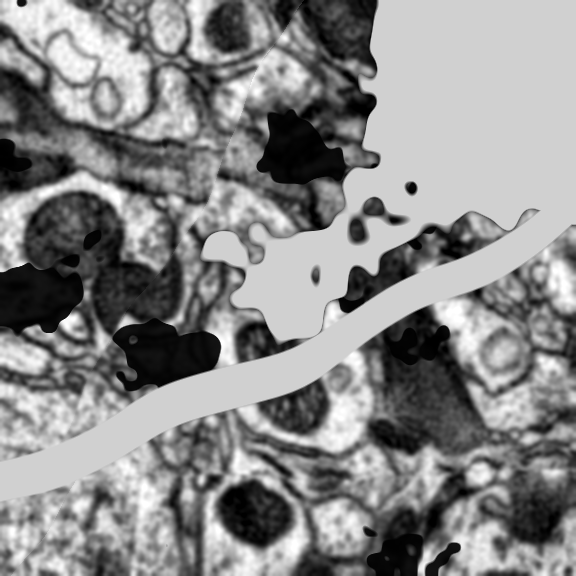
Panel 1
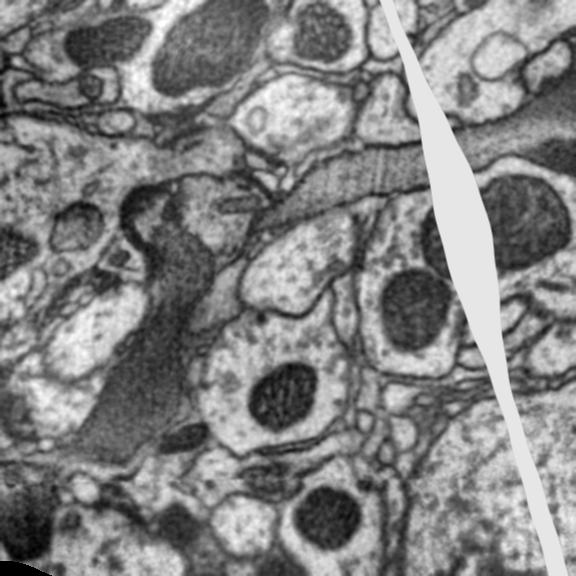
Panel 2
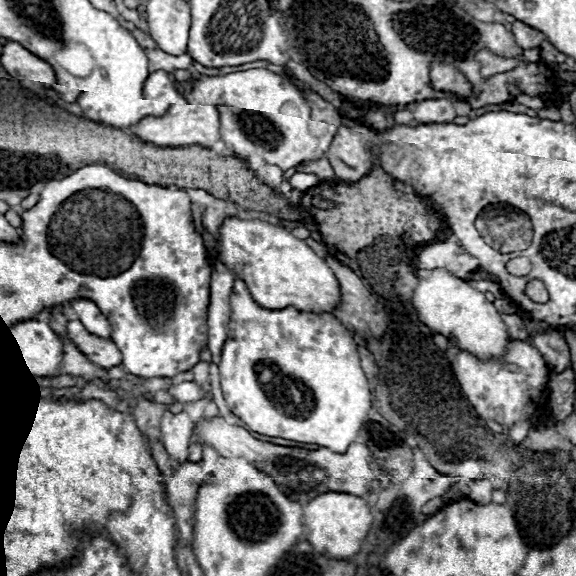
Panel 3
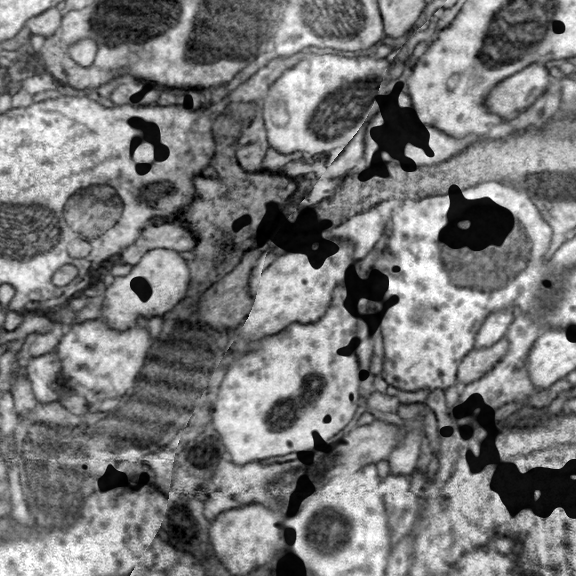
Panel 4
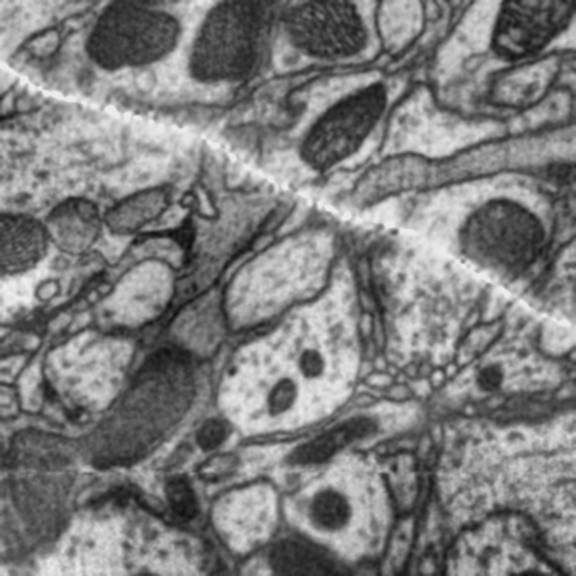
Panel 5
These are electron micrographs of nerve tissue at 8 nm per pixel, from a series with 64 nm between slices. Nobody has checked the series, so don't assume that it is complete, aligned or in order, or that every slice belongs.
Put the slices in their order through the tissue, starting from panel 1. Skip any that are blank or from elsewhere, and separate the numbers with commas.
1, 2, 3, 4, 5

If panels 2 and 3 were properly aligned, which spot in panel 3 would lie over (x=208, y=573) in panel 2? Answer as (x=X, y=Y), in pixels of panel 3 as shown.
(x=374, y=573)

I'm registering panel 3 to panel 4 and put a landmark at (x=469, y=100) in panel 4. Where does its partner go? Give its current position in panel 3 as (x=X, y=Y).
(x=83, y=82)

